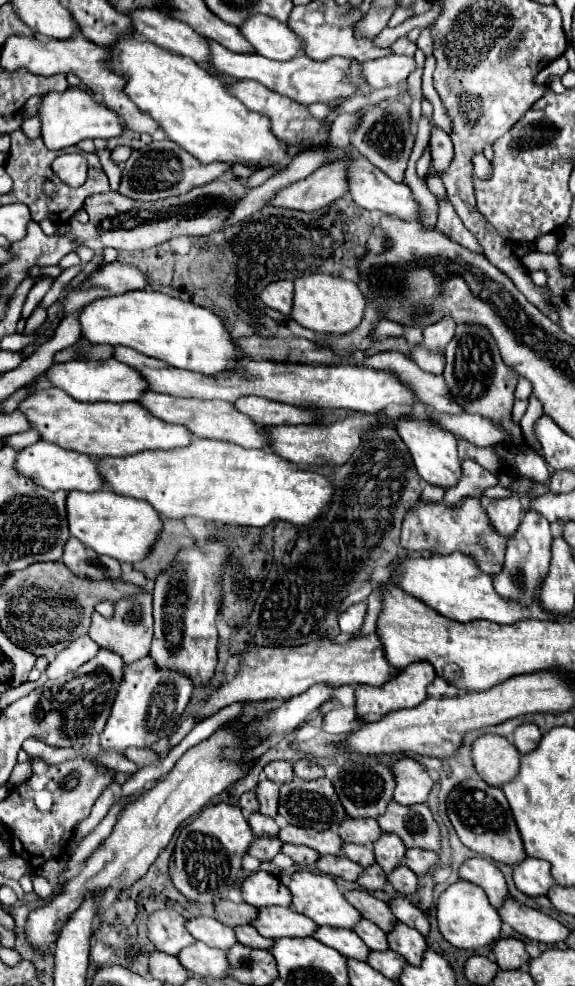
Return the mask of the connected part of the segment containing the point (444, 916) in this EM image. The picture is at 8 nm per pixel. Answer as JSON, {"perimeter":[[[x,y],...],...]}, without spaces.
{"perimeter":[[[458,880],[454,884],[450,884],[438,898],[436,904],[436,920],[438,920],[438,928],[442,932],[442,936],[456,948],[462,950],[476,950],[488,944],[494,944],[500,936],[500,928],[502,928],[502,920],[496,912],[496,908],[490,906],[490,902],[486,900],[484,890],[480,890],[480,886],[466,882],[466,880]]]}

